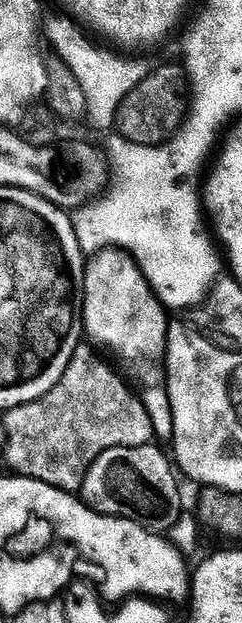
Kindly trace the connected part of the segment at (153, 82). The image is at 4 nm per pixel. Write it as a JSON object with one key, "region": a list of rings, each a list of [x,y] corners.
{"region":[[[182,65],[163,66],[146,75],[119,109],[117,130],[138,146],[161,146],[183,126],[189,113],[189,79]]]}

